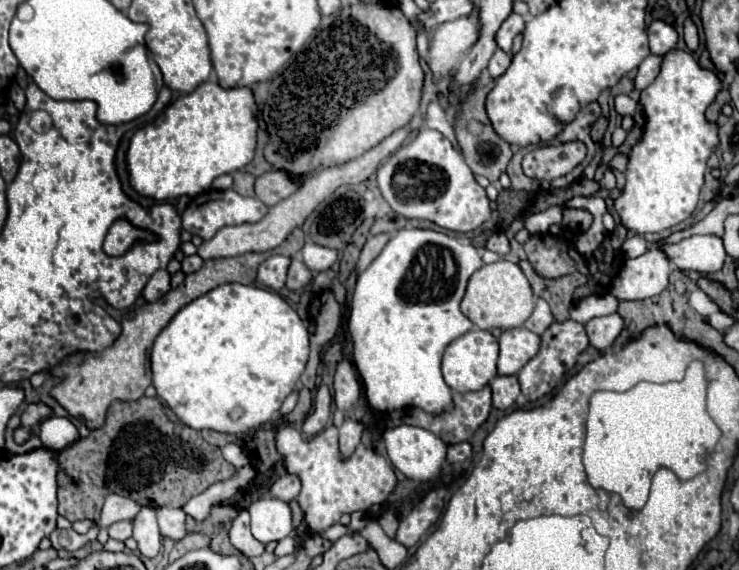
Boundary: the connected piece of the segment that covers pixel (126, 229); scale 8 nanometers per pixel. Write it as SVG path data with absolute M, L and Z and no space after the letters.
M116 220L104 240L104 252L110 256L122 256L132 248L136 240L144 238L144 230L130 226L126 220Z

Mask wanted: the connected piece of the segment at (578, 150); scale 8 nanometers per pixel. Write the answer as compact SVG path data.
M568 142L558 146L540 146L528 152L522 160L522 170L528 178L554 180L574 170L586 156L586 146Z

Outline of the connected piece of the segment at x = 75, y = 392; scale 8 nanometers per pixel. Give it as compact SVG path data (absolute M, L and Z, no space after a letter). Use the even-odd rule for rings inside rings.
M250 252L244 254L242 258L216 258L216 260L206 260L204 266L192 274L186 276L186 280L166 292L160 300L156 302L146 302L142 306L130 308L132 312L122 316L122 334L114 340L112 346L108 346L102 352L84 352L82 358L76 362L78 366L72 366L70 376L66 376L60 384L56 384L50 390L50 396L60 402L62 408L72 418L82 418L86 420L88 430L98 430L106 422L106 412L114 400L130 402L138 400L144 396L144 390L150 386L150 376L146 372L146 386L144 386L144 364L148 362L148 346L152 346L152 340L160 334L160 328L172 320L172 316L188 304L188 300L196 300L196 296L202 296L204 292L210 292L212 288L226 284L226 282L242 282L242 284L254 284L256 280L256 268L268 258L272 252ZM240 260L242 260L242 278L240 278Z

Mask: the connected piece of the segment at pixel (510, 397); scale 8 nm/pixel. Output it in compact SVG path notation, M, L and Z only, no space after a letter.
M496 376L490 382L490 388L492 388L492 406L498 410L510 408L520 394L520 384L516 376Z

